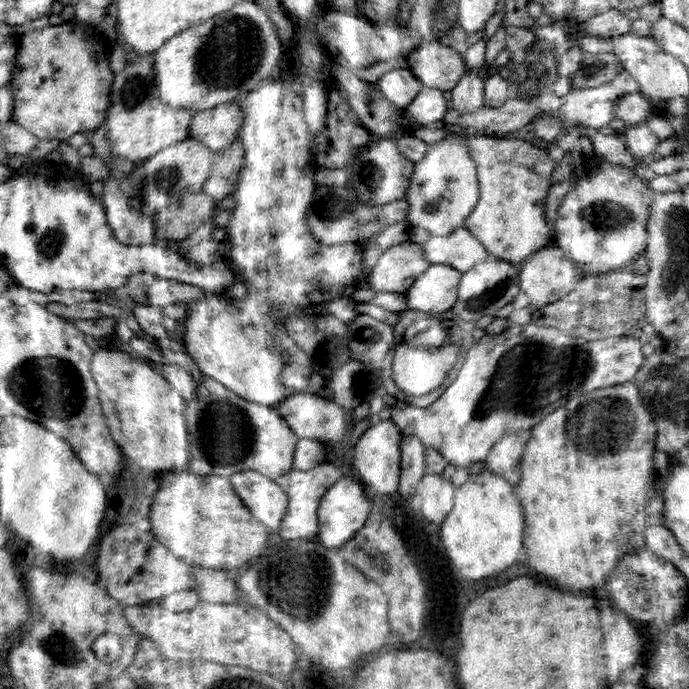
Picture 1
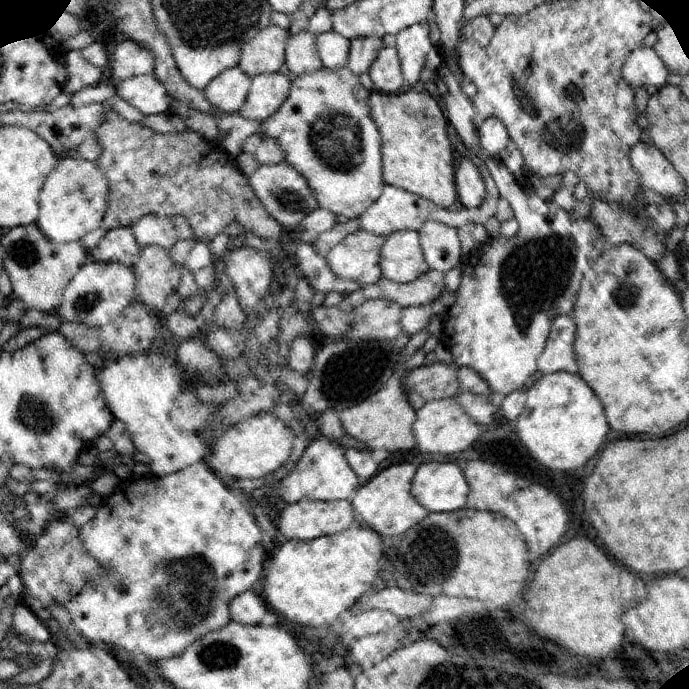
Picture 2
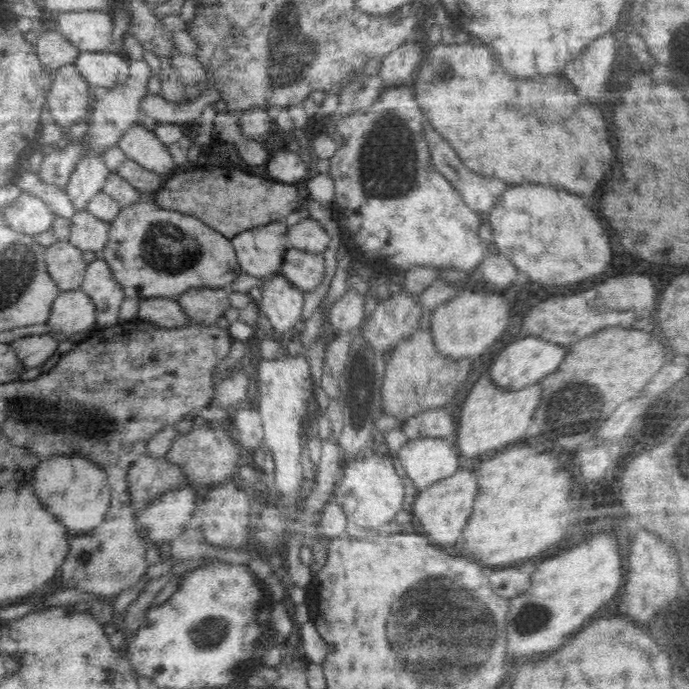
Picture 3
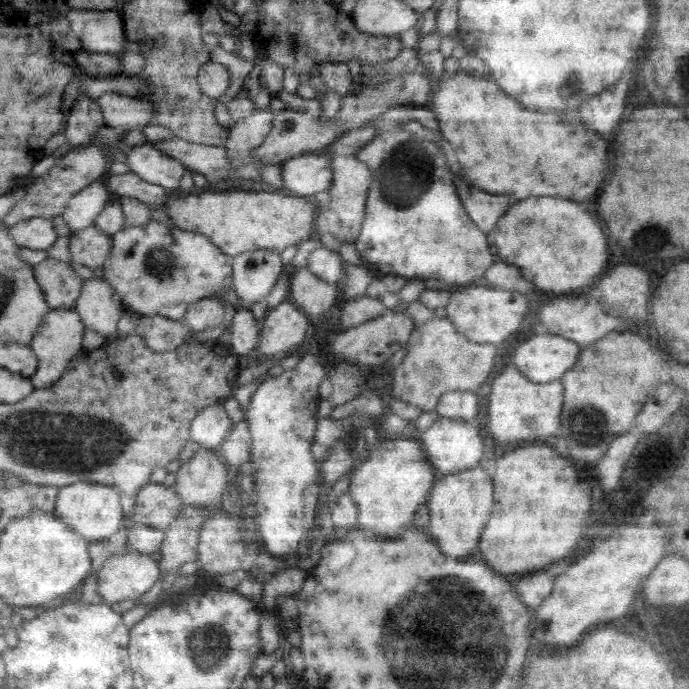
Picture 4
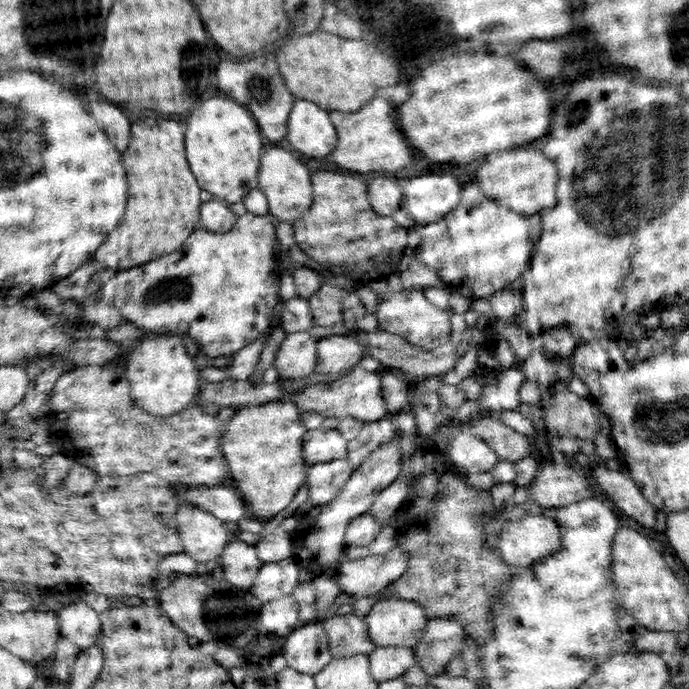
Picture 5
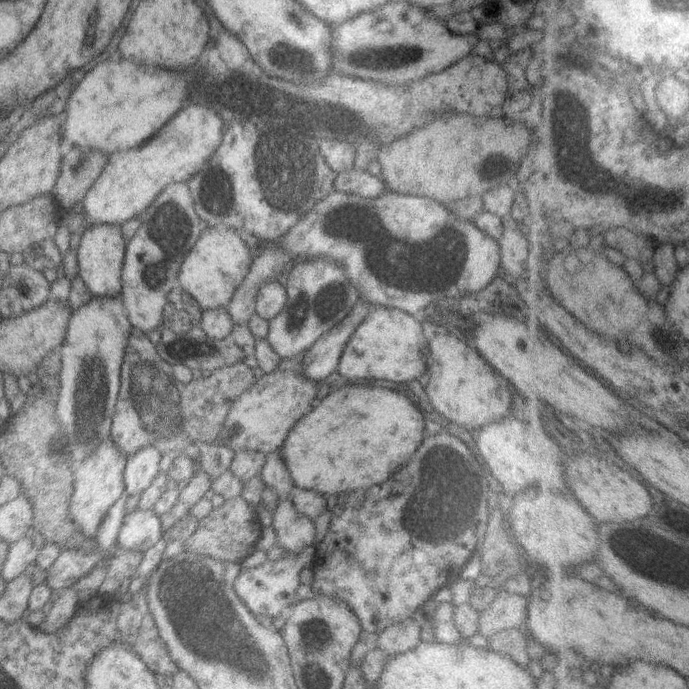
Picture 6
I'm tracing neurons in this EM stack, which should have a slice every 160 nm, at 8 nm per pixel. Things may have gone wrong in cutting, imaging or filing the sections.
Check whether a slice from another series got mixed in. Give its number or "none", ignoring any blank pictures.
6

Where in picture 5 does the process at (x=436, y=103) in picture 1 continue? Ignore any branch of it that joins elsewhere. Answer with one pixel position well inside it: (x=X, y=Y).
(x=361, y=576)

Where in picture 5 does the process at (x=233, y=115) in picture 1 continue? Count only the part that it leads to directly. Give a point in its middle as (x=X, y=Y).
(x=556, y=485)

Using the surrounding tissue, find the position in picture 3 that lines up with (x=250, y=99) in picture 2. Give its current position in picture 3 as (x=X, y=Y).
(x=97, y=286)

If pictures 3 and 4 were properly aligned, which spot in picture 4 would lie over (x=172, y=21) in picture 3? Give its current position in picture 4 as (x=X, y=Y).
(x=182, y=15)

